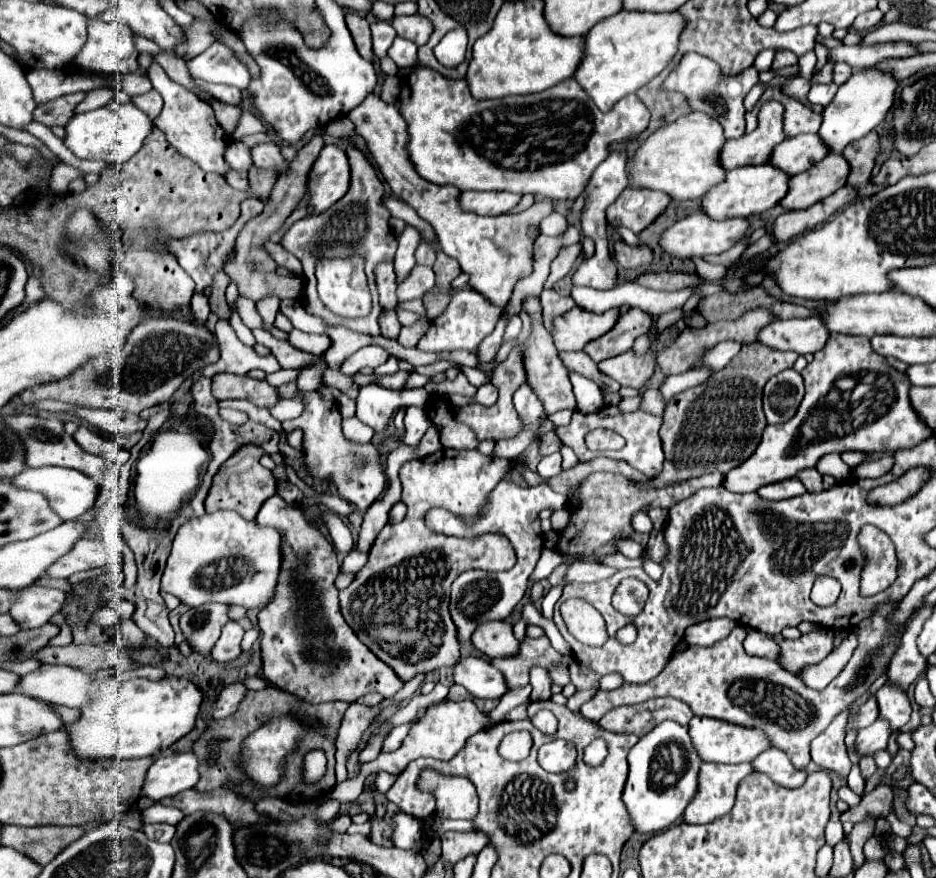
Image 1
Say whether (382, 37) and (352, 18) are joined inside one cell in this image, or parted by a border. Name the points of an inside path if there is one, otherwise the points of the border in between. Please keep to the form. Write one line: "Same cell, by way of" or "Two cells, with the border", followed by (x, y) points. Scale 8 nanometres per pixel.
Two cells, with the border (370, 25), (372, 48), (375, 52), (377, 59)

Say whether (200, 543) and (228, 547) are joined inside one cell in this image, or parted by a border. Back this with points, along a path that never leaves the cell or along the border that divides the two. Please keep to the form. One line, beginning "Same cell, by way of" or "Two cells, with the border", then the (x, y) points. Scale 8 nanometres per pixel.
Same cell, by way of (214, 547)

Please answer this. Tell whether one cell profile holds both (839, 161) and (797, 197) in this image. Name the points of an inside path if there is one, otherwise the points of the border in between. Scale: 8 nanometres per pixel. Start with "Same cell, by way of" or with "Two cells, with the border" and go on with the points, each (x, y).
Same cell, by way of (816, 180)

